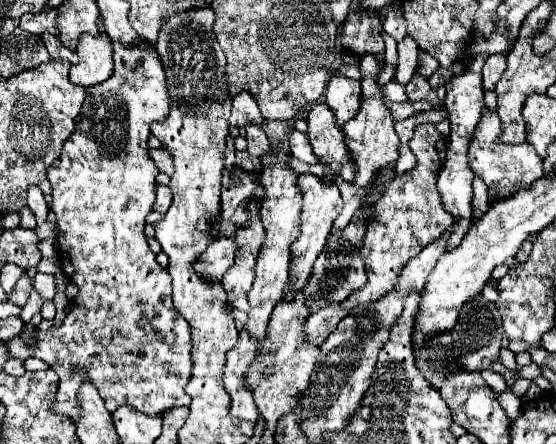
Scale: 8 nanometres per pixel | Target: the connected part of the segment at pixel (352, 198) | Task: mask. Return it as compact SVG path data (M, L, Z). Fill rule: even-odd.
M334 175L334 183L340 187L342 201L344 201L344 209L342 209L342 213L338 215L338 219L334 221L332 233L336 233L336 229L348 225L348 221L352 219L352 215L356 213L356 209L360 207L360 201L362 201L362 197L364 197L364 189L360 189L354 181L346 181L346 179L342 179L340 175Z

